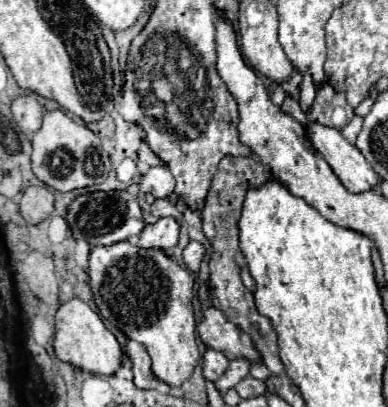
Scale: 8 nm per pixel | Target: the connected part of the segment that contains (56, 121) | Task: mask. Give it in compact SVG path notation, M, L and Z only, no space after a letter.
M61 109L47 111L43 115L41 129L33 133L31 139L33 155L31 169L39 181L57 191L73 191L89 185L103 183L109 171L109 155L101 149L99 137L83 123L77 123Z

